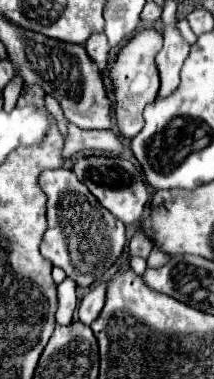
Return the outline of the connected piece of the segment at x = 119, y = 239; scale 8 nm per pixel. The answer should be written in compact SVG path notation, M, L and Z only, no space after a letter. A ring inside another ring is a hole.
M45 170L39 176L39 186L47 194L49 228L41 242L41 254L65 270L65 274L79 286L91 286L107 274L125 248L125 224L115 218L99 200L77 180L71 170Z

